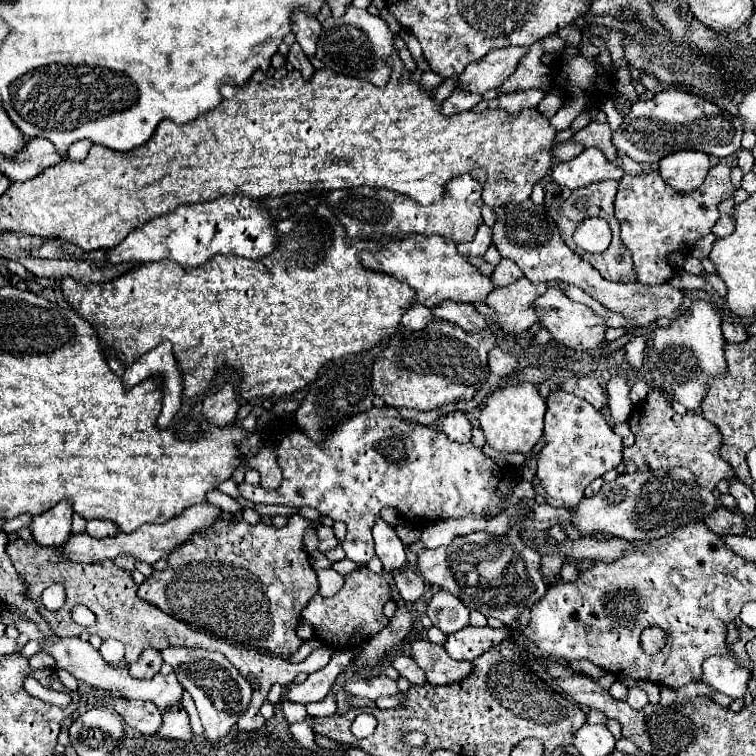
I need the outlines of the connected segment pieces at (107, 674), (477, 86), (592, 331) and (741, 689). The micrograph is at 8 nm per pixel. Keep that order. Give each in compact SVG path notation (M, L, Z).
M68 637L66 641L60 641L60 643L44 643L46 647L46 653L50 653L54 659L56 659L56 667L64 667L68 669L76 679L80 679L82 683L88 683L96 689L104 689L116 697L124 697L124 699L142 699L142 701L154 701L156 707L164 713L172 707L182 707L182 685L178 683L176 675L170 673L170 675L154 675L152 679L134 679L126 667L114 667L114 665L108 665L100 653L86 641L82 641L80 637Z
M504 47L490 51L484 59L470 63L458 81L460 89L472 93L486 93L488 89L500 87L516 69L518 61L528 53L528 47Z
M550 287L540 299L536 299L536 309L540 311L540 323L550 331L552 339L574 349L574 351L592 351L604 345L606 323L600 315L596 315L590 307L568 299L558 287Z
M732 655L708 657L702 669L702 681L708 683L712 689L732 697L734 701L744 699L748 695L748 681L752 679L752 673L746 667L740 667L740 663L736 663Z

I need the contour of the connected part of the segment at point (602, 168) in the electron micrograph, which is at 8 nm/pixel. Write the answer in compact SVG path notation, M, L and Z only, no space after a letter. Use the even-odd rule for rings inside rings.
M590 147L584 149L578 157L566 163L558 163L552 167L552 181L558 185L564 185L568 189L580 189L584 185L604 181L604 179L614 179L618 181L624 175L624 171L602 155L600 149Z

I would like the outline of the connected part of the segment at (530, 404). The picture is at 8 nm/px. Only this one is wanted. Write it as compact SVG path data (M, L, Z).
M518 383L506 385L490 393L482 413L480 413L480 429L486 435L486 441L492 449L504 453L530 453L532 447L542 437L542 425L546 415L546 401L540 397L534 383Z

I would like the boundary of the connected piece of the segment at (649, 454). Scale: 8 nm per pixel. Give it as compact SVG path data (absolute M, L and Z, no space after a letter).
M652 389L642 403L634 405L634 411L628 417L628 425L636 435L636 441L632 447L622 451L622 459L624 463L626 461L634 463L636 471L688 467L696 475L698 483L708 489L716 489L718 481L722 479L728 479L728 481L734 479L732 467L718 455L720 443L722 443L720 431L702 415L696 415L696 413L678 415L672 409L668 395L664 391Z

